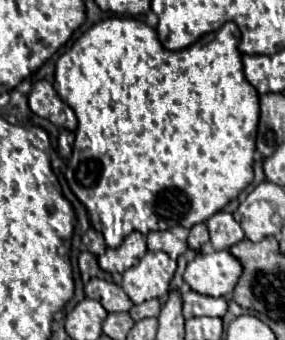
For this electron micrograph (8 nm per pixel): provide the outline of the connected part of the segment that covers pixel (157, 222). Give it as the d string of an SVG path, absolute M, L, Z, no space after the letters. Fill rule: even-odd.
M113 16L93 24L71 46L71 50L61 54L61 58L57 60L53 86L57 88L57 94L61 96L61 100L65 100L73 108L73 112L79 120L79 126L75 130L73 154L67 162L65 178L67 178L67 184L71 186L73 194L87 208L91 226L105 236L105 244L109 248L117 248L123 242L123 238L135 230L141 234L149 234L151 230L167 230L167 228L175 228L175 226L191 228L199 222L205 222L205 220L209 220L209 216L219 212L229 200L237 198L253 182L253 152L256 151L255 141L259 122L259 94L245 80L241 54L237 50L239 40L241 40L239 28L233 22L227 22L223 28L201 36L195 44L191 44L183 50L171 52L171 50L161 48L161 42L157 40L157 32L153 28L149 28L145 22L129 16L127 18Z

